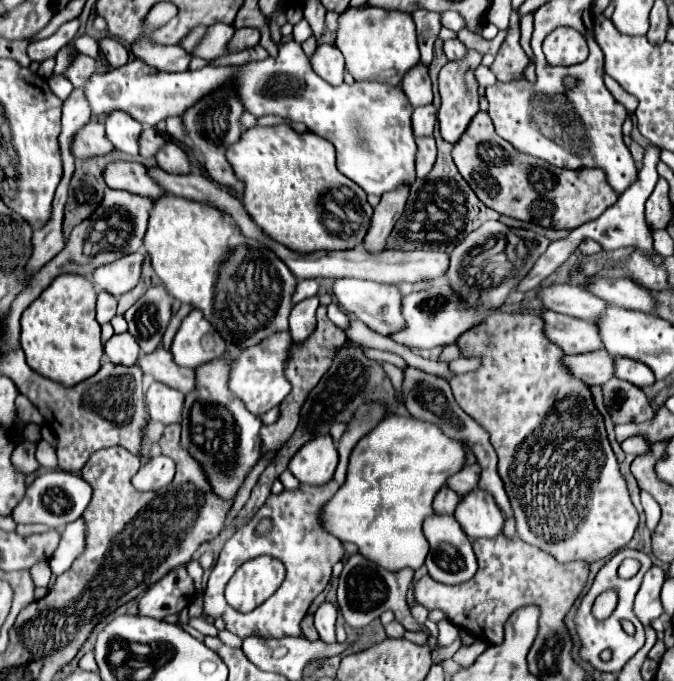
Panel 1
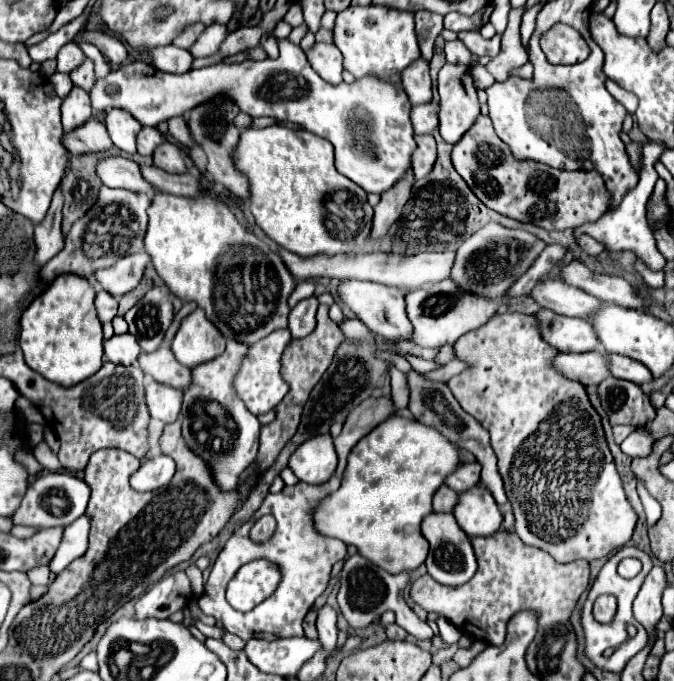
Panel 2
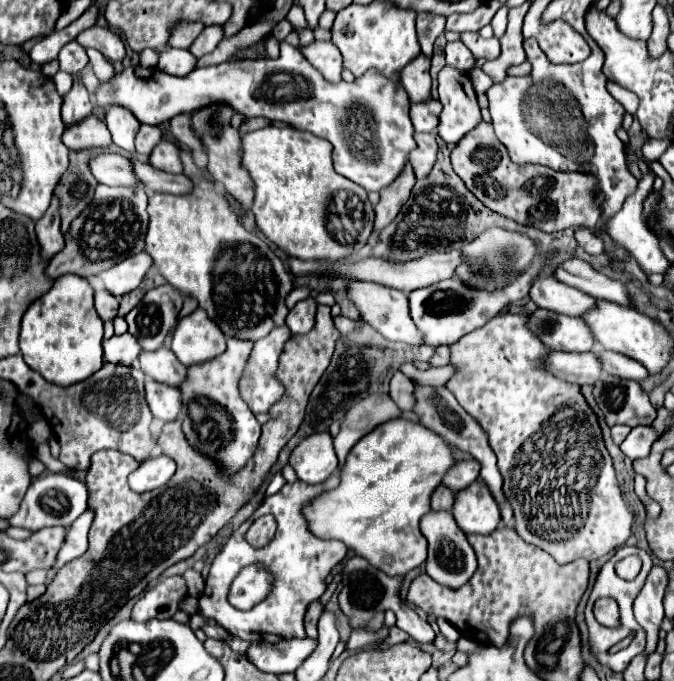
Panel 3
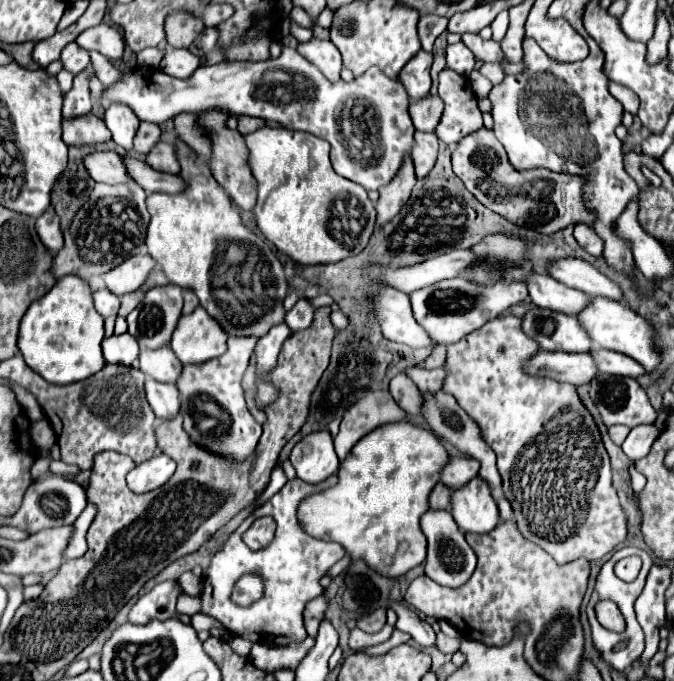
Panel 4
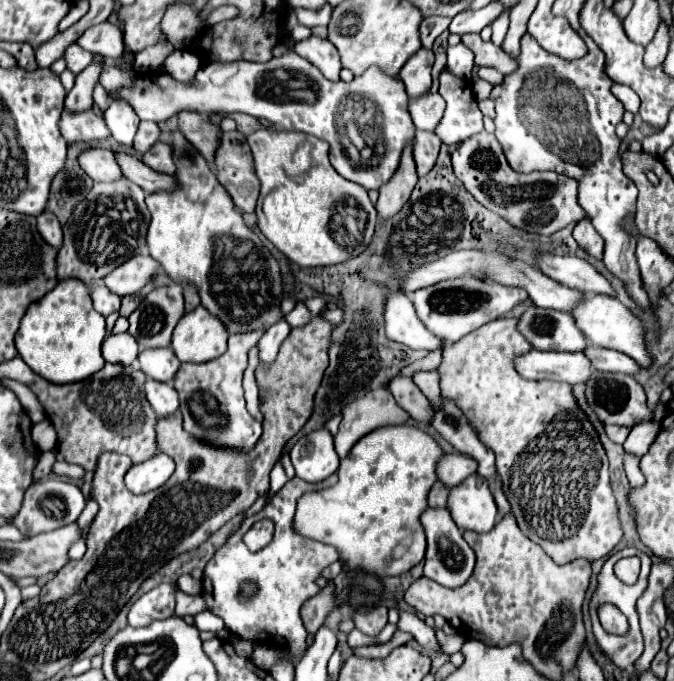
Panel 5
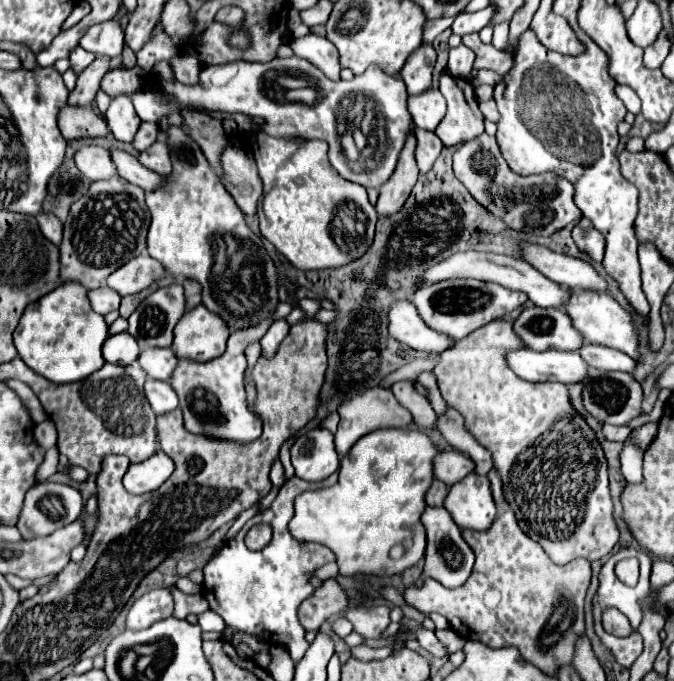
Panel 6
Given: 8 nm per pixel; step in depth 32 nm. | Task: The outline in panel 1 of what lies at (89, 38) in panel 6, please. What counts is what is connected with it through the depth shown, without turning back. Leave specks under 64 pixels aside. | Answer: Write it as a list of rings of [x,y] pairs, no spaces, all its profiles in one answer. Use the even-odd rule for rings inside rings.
[[[104,38],[98,44],[100,44],[100,50],[112,68],[120,68],[120,66],[128,64],[128,50],[118,40]]]

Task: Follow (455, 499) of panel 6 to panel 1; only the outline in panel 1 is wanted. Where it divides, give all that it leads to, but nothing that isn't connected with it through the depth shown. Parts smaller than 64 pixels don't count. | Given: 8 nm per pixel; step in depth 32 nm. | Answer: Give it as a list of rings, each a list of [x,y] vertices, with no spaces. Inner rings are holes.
[[[474,488],[468,496],[462,498],[454,518],[460,522],[470,540],[496,538],[504,530],[504,514],[496,506],[492,494],[480,488]]]

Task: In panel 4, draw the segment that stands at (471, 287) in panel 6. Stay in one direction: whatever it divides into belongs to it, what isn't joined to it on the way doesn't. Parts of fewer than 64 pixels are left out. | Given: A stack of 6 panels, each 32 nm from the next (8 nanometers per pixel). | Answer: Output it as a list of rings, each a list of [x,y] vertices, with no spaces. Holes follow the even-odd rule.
[[[458,276],[458,278],[442,280],[434,286],[412,292],[410,302],[412,302],[412,312],[416,322],[428,332],[434,344],[454,344],[462,336],[470,334],[472,330],[484,326],[488,320],[506,312],[512,304],[522,302],[526,294],[528,294],[528,288],[522,280],[510,282],[510,284],[504,282],[494,286],[480,286],[468,280],[462,280],[462,276]]]

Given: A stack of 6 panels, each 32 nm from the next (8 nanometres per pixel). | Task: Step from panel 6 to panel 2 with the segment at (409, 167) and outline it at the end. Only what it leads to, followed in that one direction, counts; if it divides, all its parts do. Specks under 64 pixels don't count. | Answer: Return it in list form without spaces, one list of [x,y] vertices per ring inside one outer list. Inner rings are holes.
[[[408,176],[408,180],[402,180],[400,184],[396,184],[396,188],[390,188],[388,192],[382,192],[382,200],[374,206],[370,240],[380,242],[382,236],[388,234],[388,228],[400,218],[402,208],[408,202],[412,182],[414,182],[414,176]]]

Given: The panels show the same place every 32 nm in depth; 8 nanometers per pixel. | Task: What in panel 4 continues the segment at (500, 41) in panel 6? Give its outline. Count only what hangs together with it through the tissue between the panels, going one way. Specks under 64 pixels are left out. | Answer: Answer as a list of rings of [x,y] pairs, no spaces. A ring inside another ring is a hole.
[[[502,10],[496,18],[494,18],[494,22],[490,24],[492,26],[492,32],[494,32],[494,40],[496,42],[500,42],[502,38],[504,38],[504,34],[506,34],[506,28],[508,28],[508,10]]]

